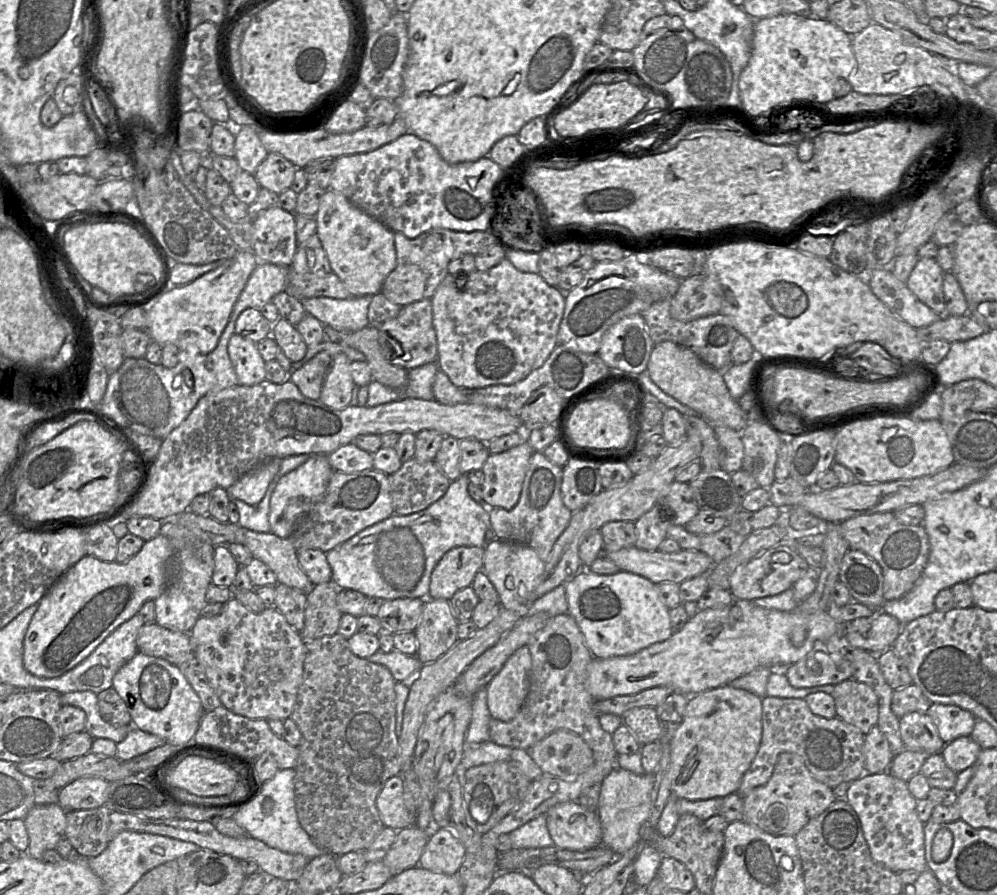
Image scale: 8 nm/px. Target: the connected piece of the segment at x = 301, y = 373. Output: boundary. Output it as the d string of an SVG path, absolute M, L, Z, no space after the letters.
M327 351L317 353L302 367L292 370L289 374L289 380L297 386L302 395L312 400L319 400L332 358Z

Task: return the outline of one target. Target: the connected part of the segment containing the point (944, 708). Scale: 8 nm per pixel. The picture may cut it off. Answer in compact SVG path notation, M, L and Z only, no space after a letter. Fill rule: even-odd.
M932 704L927 712L945 744L962 736L970 736L976 717L955 705Z

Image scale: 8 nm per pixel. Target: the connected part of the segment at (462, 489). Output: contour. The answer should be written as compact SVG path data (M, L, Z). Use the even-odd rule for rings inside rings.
M462 474L451 481L446 493L426 509L409 515L393 514L327 552L333 584L338 589L353 589L367 597L379 597L386 601L428 598L432 571L446 552L458 546L485 547L490 540L489 508L472 499L468 492L469 483L467 474Z

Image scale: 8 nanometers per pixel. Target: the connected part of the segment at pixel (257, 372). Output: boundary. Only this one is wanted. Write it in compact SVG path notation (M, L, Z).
M233 334L228 343L228 355L238 379L238 385L254 386L265 380L265 361L257 343Z

